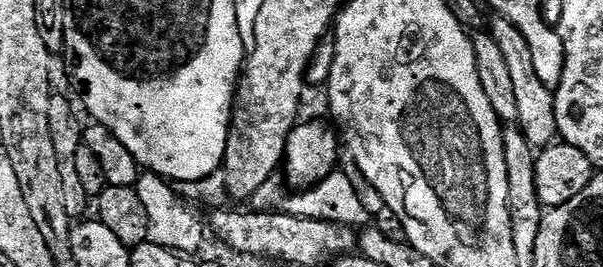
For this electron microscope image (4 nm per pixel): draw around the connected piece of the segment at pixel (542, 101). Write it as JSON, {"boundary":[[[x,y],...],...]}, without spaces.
{"boundary":[[[493,18],[490,33],[498,41],[498,49],[506,56],[506,66],[510,68],[510,78],[514,84],[514,94],[518,100],[516,123],[533,149],[543,149],[558,139],[556,130],[556,97],[553,88],[542,85],[538,73],[534,73],[534,56],[530,54],[530,45],[526,37],[508,19]]]}

